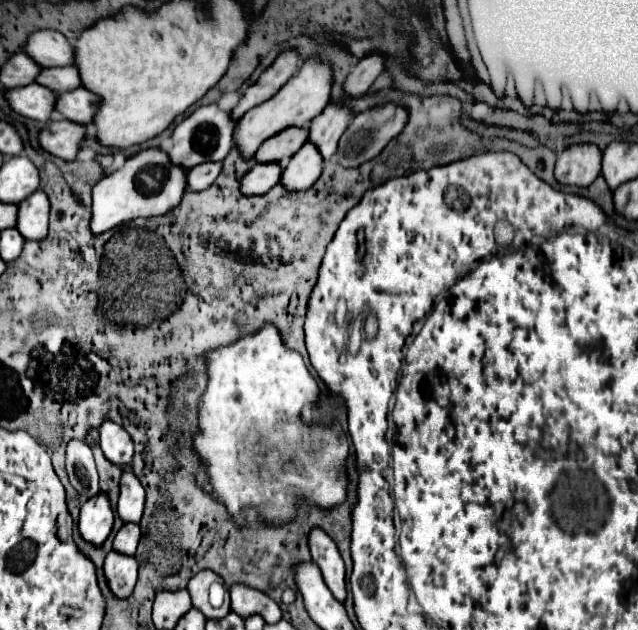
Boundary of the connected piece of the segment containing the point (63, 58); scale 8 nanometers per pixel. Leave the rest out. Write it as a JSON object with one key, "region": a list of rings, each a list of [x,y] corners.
{"region":[[[34,31],[26,53],[42,67],[64,67],[72,63],[72,43],[60,31]]]}

